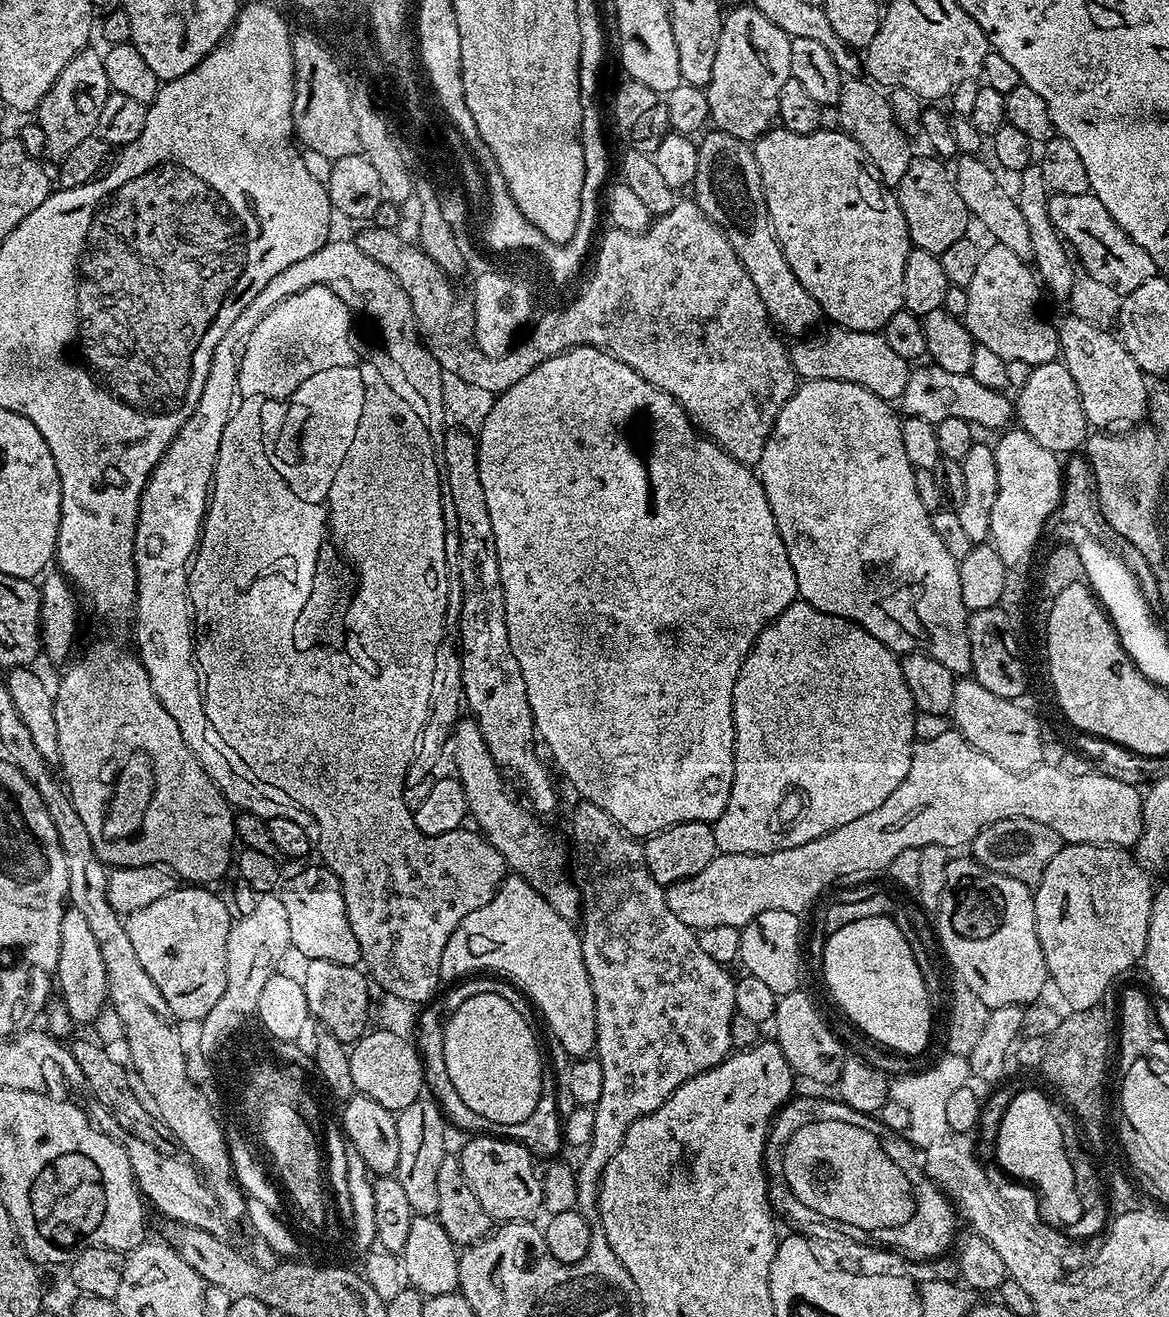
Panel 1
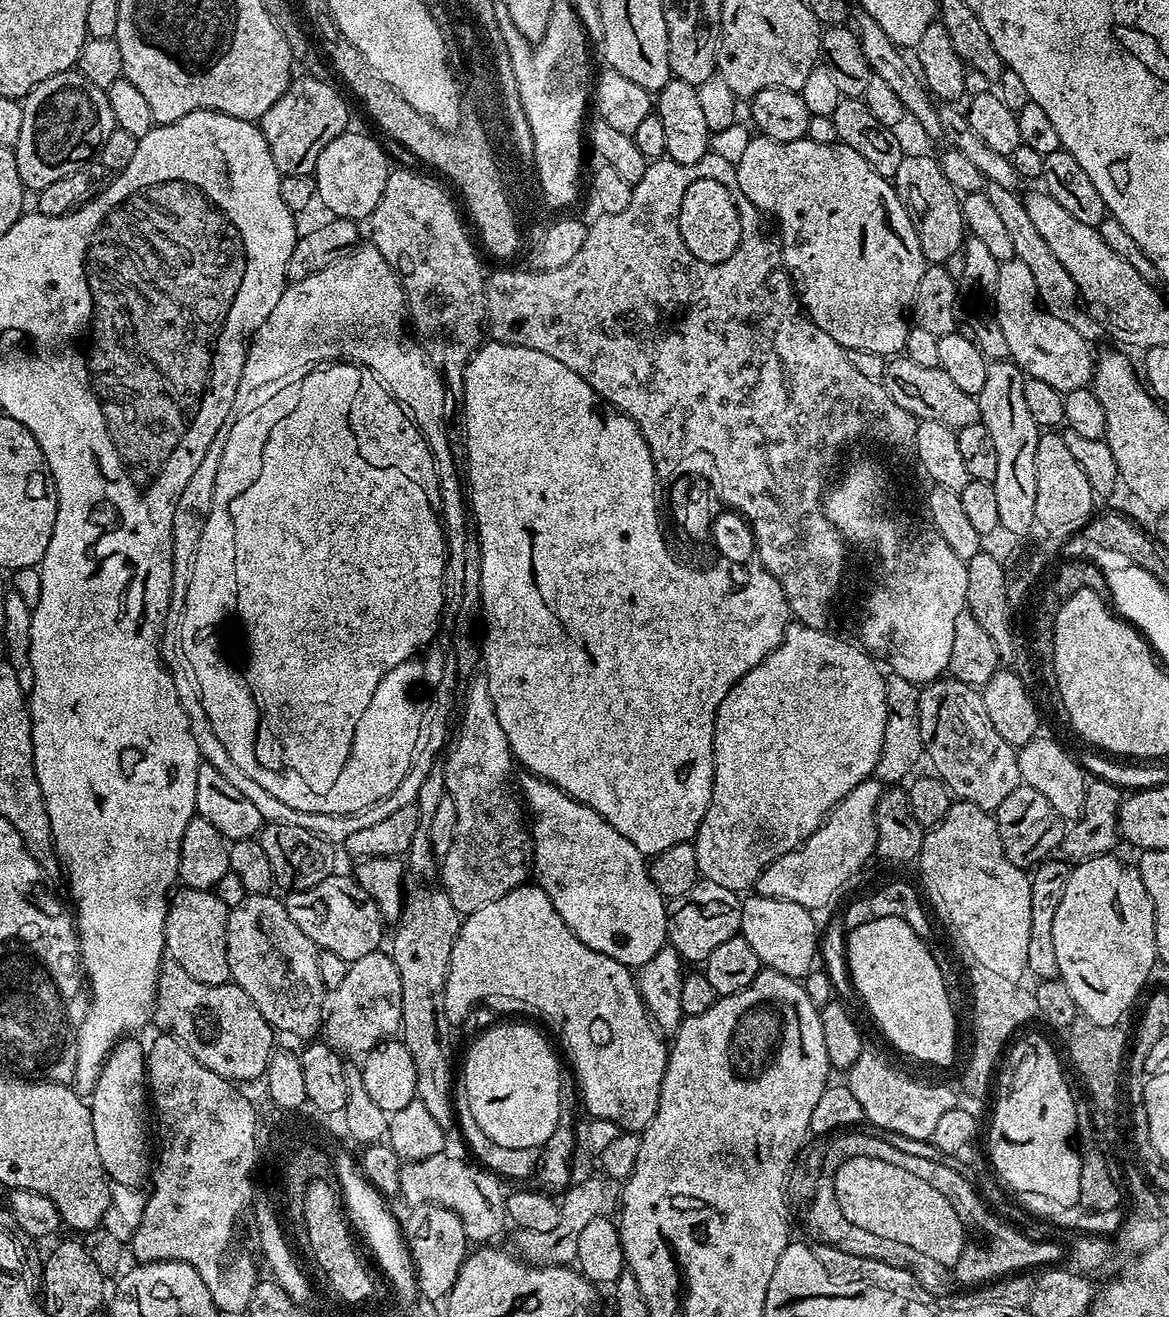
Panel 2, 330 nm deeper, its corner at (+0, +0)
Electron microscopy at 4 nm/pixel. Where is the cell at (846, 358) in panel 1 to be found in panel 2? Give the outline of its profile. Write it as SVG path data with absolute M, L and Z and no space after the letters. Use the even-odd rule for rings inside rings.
M901 354L889 359L884 365L883 386L910 415L915 416L917 421L933 420L942 422L946 426L960 429L962 426L970 426L977 423L980 418L980 401L977 397L966 394L950 379L950 374L941 368L930 366L918 366L918 362L910 362L908 357Z

